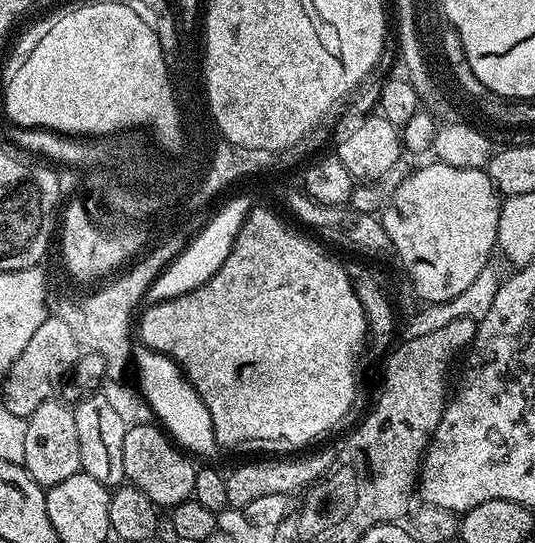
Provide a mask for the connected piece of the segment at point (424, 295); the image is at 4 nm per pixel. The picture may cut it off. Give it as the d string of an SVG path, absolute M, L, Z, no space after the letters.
M431 161L427 167L422 167L411 173L407 179L396 189L396 193L392 196L391 201L380 212L380 220L383 229L387 231L390 238L390 246L393 254L398 254L398 259L402 262L402 267L406 270L406 275L410 278L410 283L414 286L416 294L422 298L423 304L428 303L447 303L456 297L460 297L464 293L464 289L468 289L468 285L472 285L472 281L476 281L476 277L480 277L482 271L487 270L490 254L495 254L496 244L498 242L498 208L500 206L500 196L498 188L494 186L489 174L485 170L476 168L453 168L452 165L444 164L439 161Z

